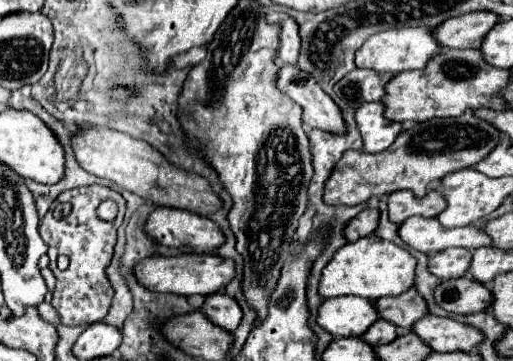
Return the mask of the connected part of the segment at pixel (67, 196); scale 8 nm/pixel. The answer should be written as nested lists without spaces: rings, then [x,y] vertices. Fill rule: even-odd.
[[[89,185],[89,187],[79,187],[79,189],[69,189],[65,193],[61,193],[53,207],[47,211],[47,215],[43,217],[41,225],[39,225],[39,233],[43,237],[43,241],[49,245],[47,255],[49,255],[49,269],[55,275],[56,286],[53,291],[53,301],[51,305],[55,307],[55,311],[59,313],[59,319],[63,325],[91,325],[101,321],[111,305],[113,299],[113,289],[105,277],[105,267],[111,261],[113,255],[113,247],[117,241],[117,227],[123,221],[123,213],[125,213],[125,199],[103,185]],[[105,199],[113,199],[119,207],[117,217],[113,221],[101,221],[97,217],[97,207],[101,201]],[[69,201],[73,205],[71,213],[65,219],[53,219],[51,211],[57,203]],[[57,255],[67,255],[69,257],[69,267],[65,271],[59,271],[55,265]]]

